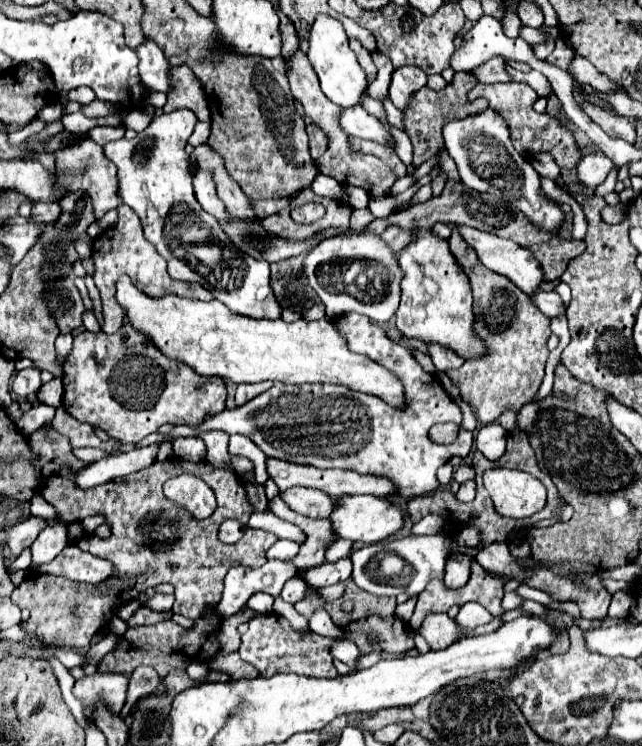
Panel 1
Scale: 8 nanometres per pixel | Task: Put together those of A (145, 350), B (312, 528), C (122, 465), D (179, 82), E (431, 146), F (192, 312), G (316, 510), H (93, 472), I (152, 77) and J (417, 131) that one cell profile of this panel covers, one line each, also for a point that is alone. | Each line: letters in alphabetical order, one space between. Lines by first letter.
A
B
C H
D
E J
F
G
I

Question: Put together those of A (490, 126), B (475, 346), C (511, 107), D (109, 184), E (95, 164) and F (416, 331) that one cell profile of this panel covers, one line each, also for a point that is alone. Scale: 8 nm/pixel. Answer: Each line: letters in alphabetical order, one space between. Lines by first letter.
A
B F
C
D E

